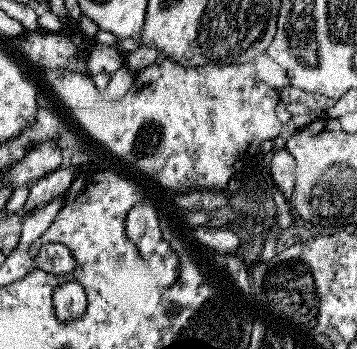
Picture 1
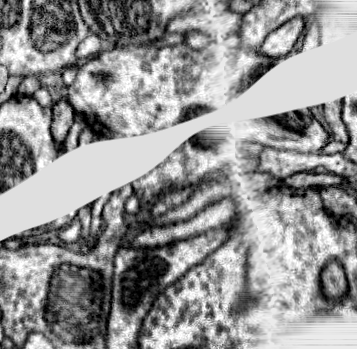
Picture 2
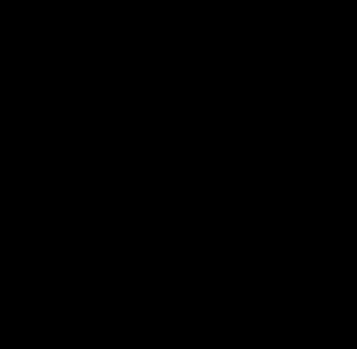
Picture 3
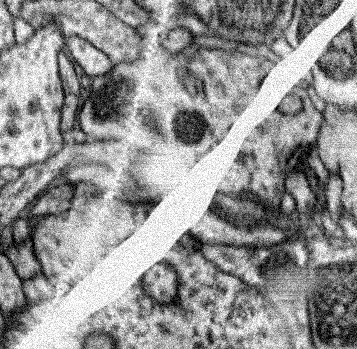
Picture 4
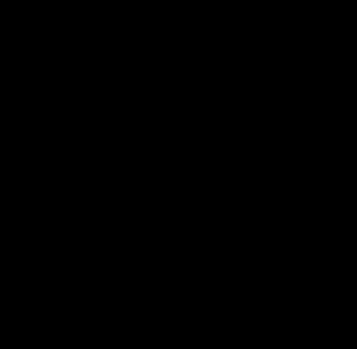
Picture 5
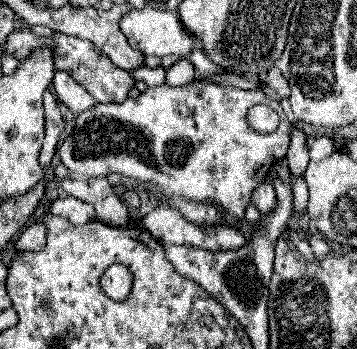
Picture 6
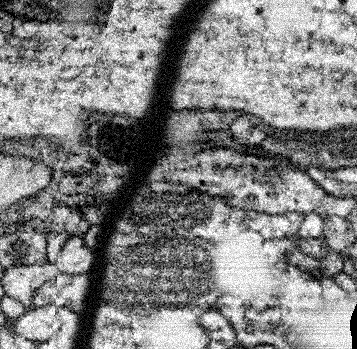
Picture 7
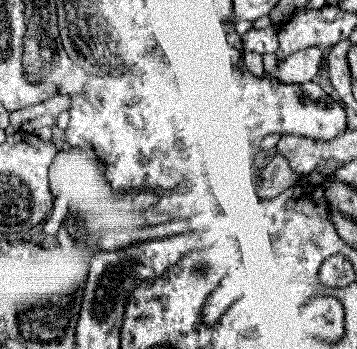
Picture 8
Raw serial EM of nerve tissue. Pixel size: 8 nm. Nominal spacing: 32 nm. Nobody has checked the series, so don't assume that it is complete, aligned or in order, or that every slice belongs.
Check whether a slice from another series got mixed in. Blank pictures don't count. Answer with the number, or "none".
7

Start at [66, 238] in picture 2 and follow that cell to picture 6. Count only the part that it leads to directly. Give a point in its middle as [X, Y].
[320, 249]

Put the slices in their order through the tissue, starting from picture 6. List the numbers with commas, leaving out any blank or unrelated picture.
6, 4, 2, 8, 1

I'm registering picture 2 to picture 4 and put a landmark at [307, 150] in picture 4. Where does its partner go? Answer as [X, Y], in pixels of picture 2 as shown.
[86, 115]

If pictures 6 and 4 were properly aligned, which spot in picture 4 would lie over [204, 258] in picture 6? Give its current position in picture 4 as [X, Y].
[245, 255]

